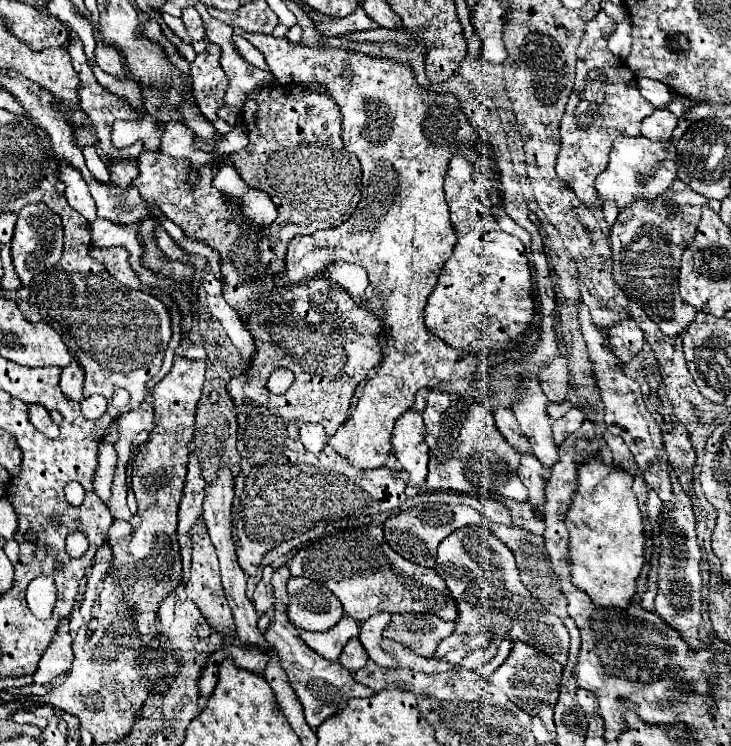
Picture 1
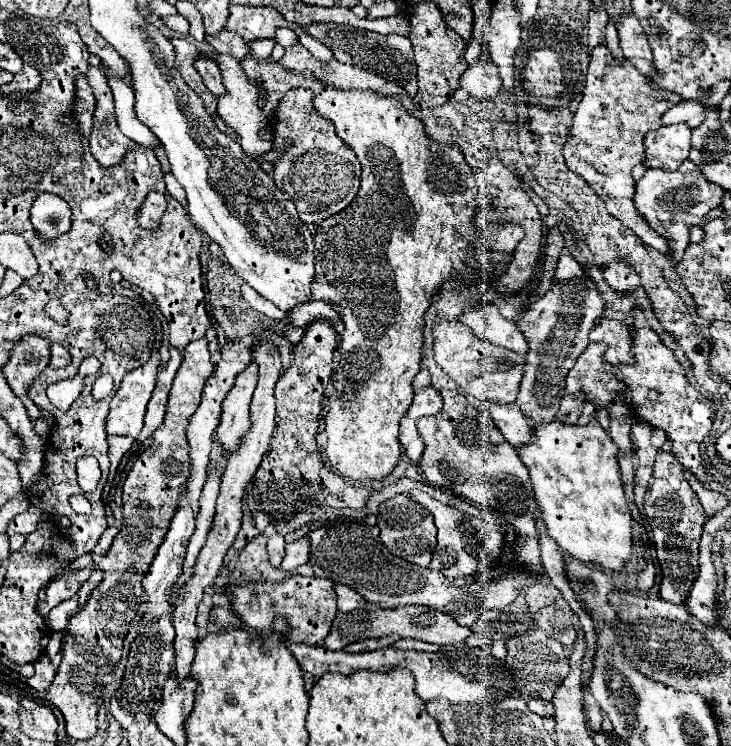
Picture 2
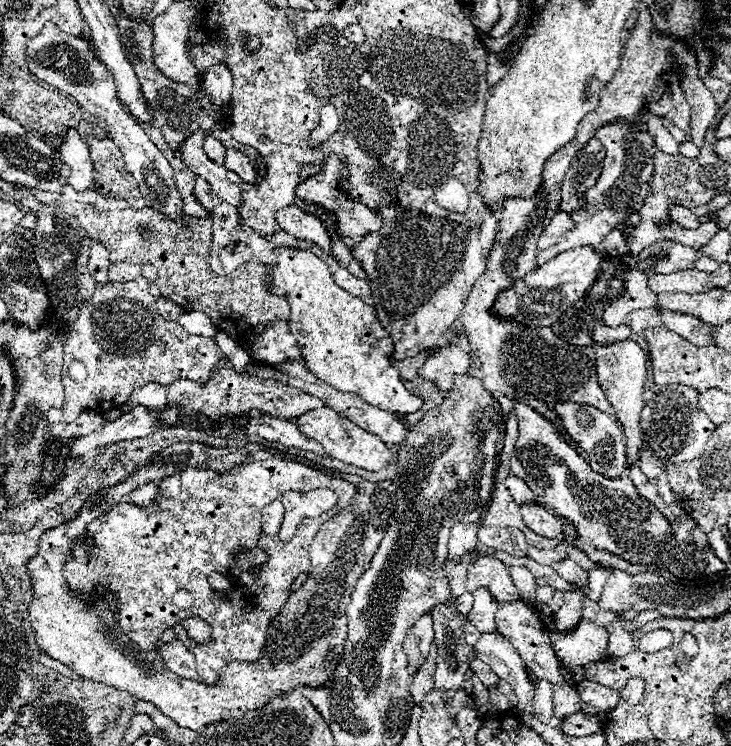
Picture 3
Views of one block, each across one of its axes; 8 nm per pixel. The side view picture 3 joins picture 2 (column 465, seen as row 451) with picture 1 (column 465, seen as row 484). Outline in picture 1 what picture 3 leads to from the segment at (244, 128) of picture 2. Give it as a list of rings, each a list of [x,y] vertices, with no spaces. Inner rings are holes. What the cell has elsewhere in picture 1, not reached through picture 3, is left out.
[[[234,28],[233,33],[242,36],[256,46],[272,72],[278,84],[296,84],[310,87],[310,84],[324,84],[328,94],[336,100],[342,112],[342,140],[348,152],[354,152],[362,164],[362,198],[356,212],[334,230],[318,230],[312,236],[294,236],[288,242],[286,252],[286,272],[280,274],[276,280],[278,286],[304,282],[314,278],[318,272],[324,272],[330,264],[344,260],[344,262],[358,262],[366,268],[370,284],[380,298],[384,310],[384,328],[392,328],[392,332],[382,334],[380,346],[384,352],[384,362],[374,368],[374,374],[366,380],[364,392],[360,402],[356,404],[354,414],[350,420],[330,438],[330,444],[350,458],[354,466],[362,468],[380,468],[386,464],[386,458],[392,450],[392,430],[394,422],[412,408],[414,396],[420,388],[434,388],[434,390],[462,390],[464,394],[476,398],[492,398],[494,390],[488,390],[488,382],[480,380],[480,374],[486,374],[484,362],[472,354],[464,354],[452,346],[448,346],[438,336],[430,334],[424,326],[424,306],[426,298],[436,286],[436,278],[444,260],[452,255],[456,244],[456,232],[450,221],[450,211],[444,200],[444,178],[448,170],[448,162],[456,156],[456,148],[460,144],[478,146],[484,150],[482,138],[470,126],[466,114],[462,112],[462,104],[454,92],[426,92],[414,78],[414,70],[410,66],[398,64],[396,60],[386,58],[372,58],[368,54],[360,54],[354,50],[340,50],[340,48],[310,48],[302,44],[294,44],[288,38],[276,38],[266,34],[250,34],[241,28]]]

